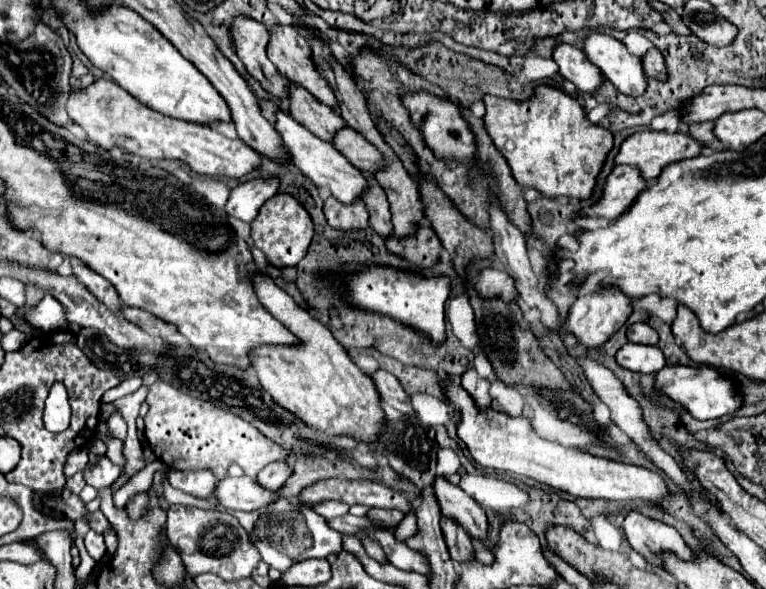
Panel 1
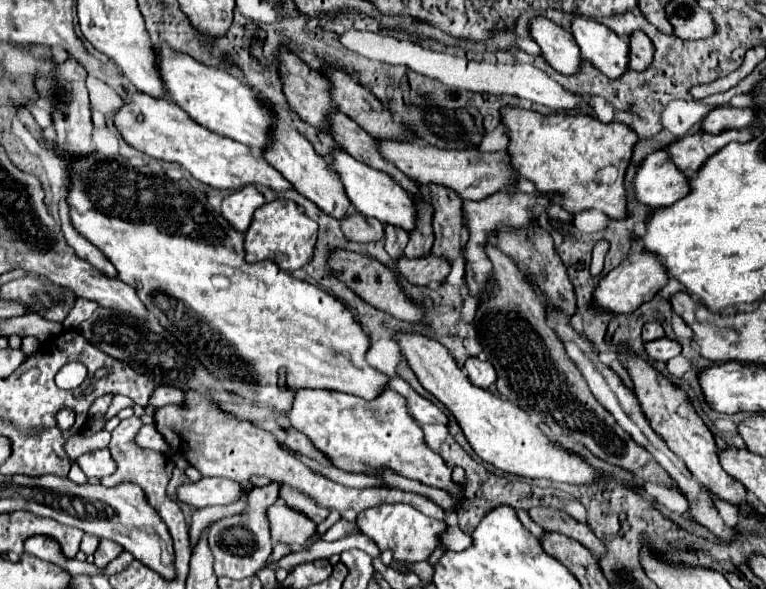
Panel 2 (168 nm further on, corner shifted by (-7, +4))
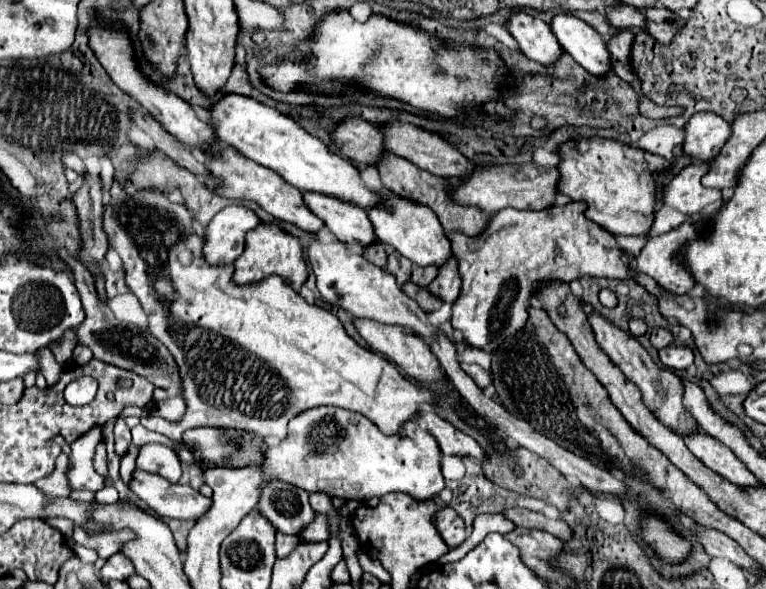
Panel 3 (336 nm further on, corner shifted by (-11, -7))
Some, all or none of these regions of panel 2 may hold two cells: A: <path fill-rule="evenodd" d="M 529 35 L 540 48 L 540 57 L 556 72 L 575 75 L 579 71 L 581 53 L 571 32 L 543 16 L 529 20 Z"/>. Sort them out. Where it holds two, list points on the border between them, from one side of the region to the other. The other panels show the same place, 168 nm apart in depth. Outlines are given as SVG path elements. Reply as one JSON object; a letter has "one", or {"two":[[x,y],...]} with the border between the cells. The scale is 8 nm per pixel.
{"A":"one"}

